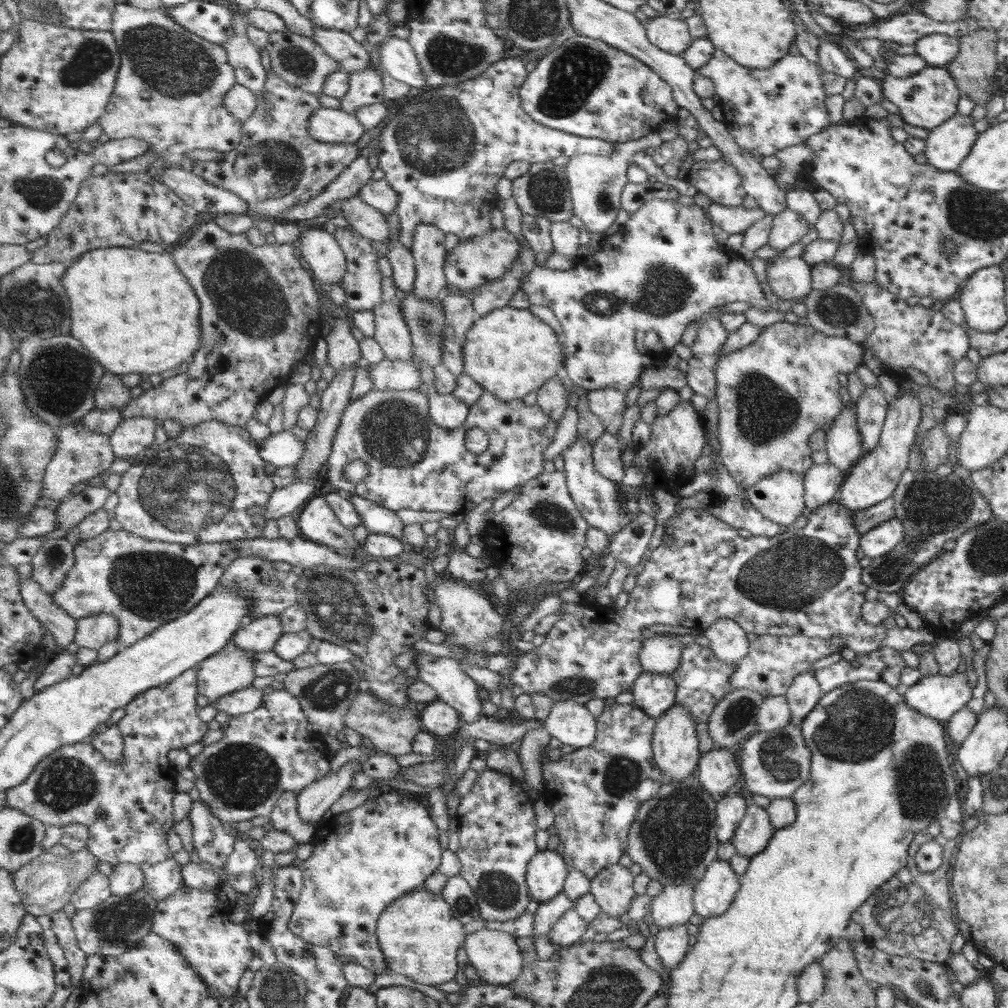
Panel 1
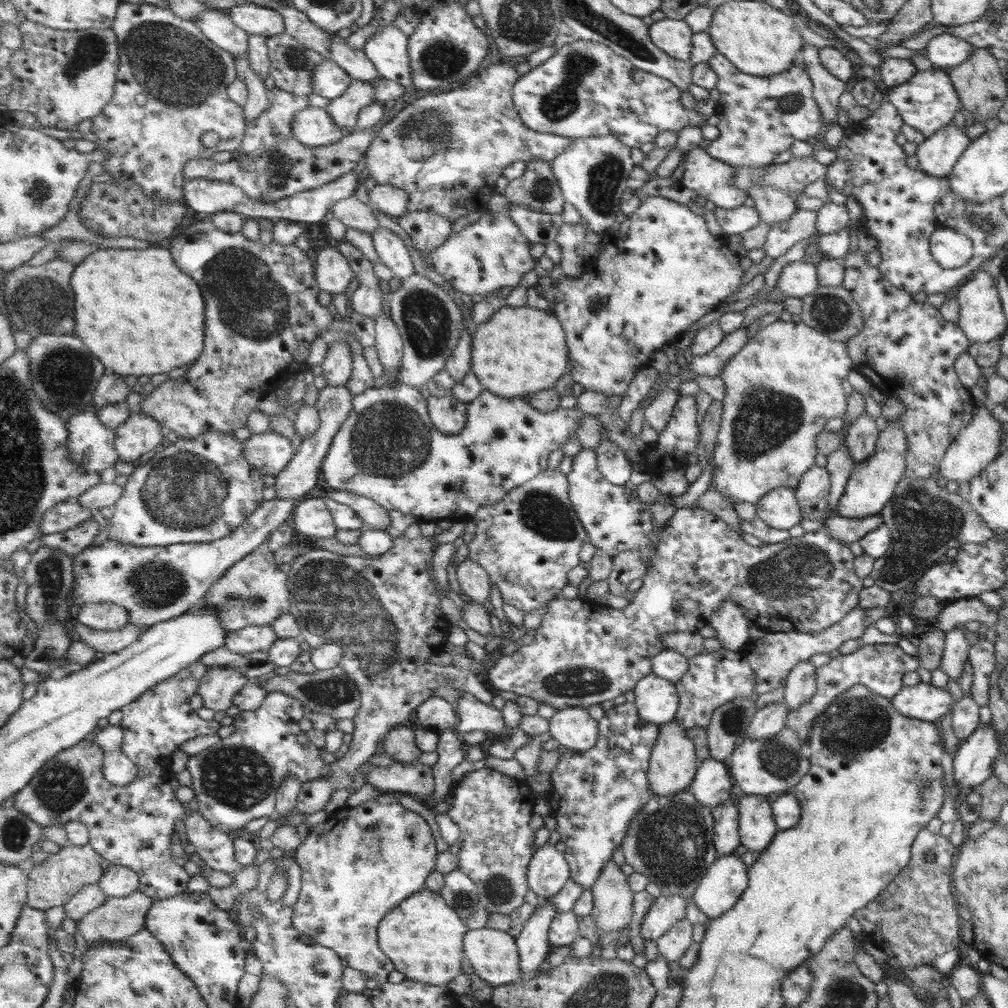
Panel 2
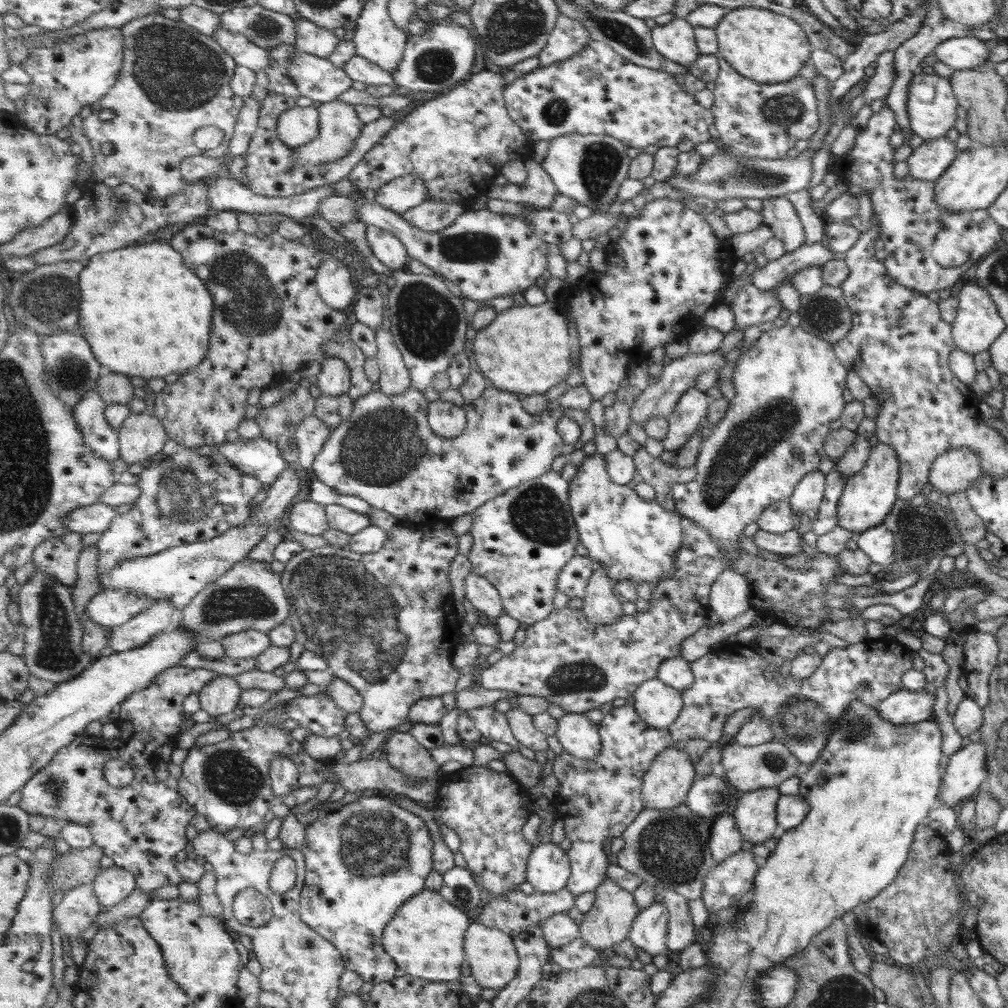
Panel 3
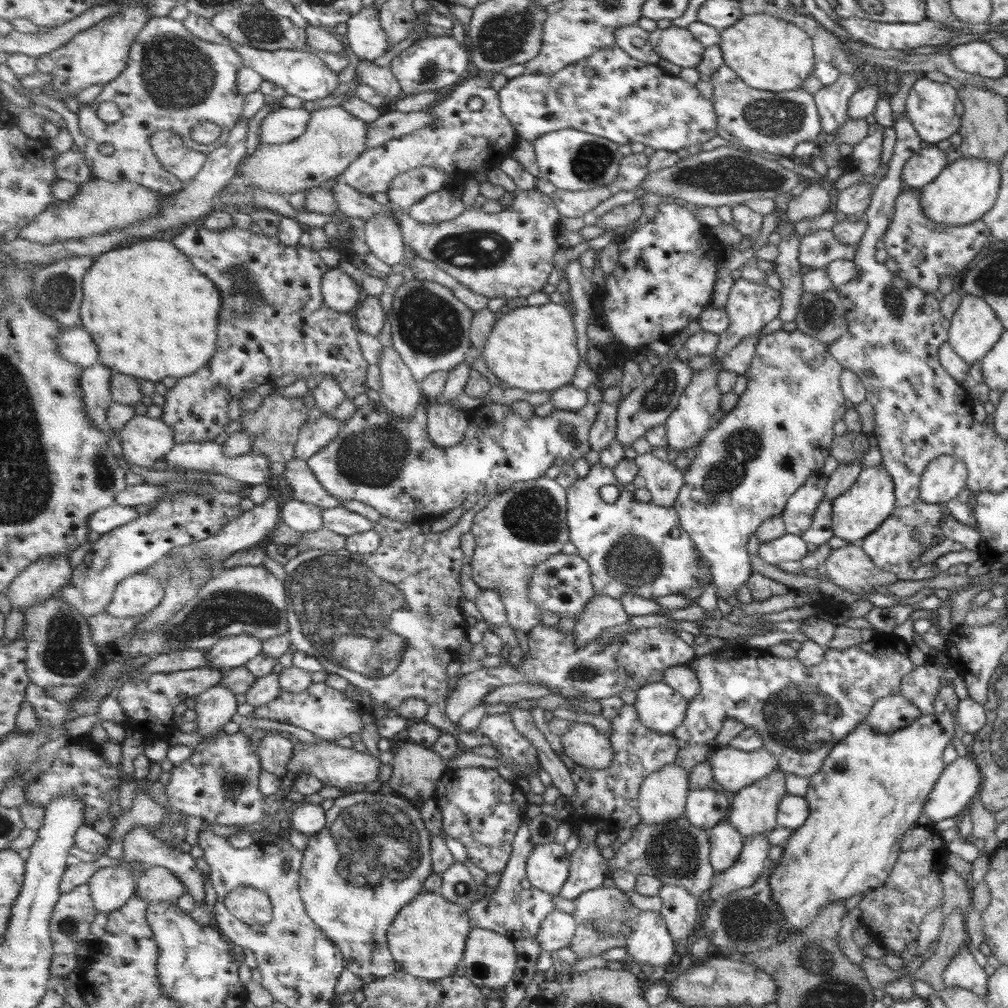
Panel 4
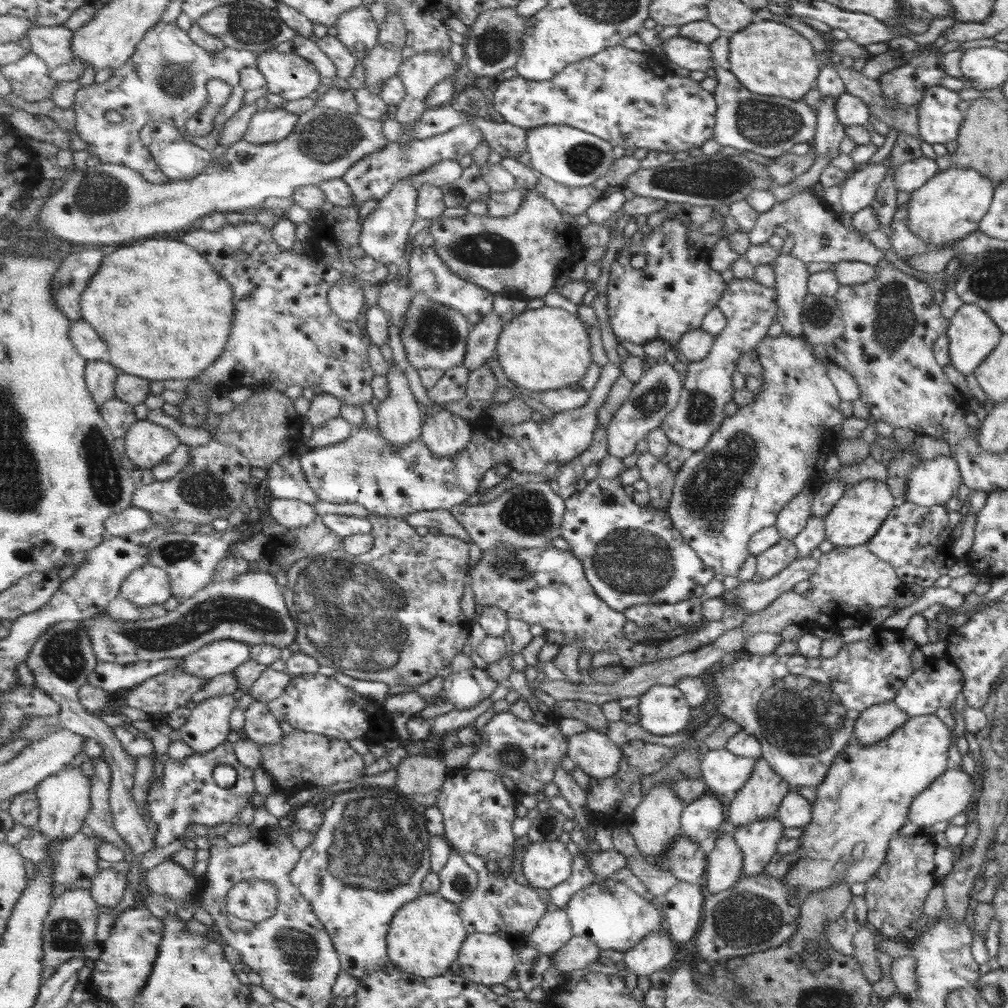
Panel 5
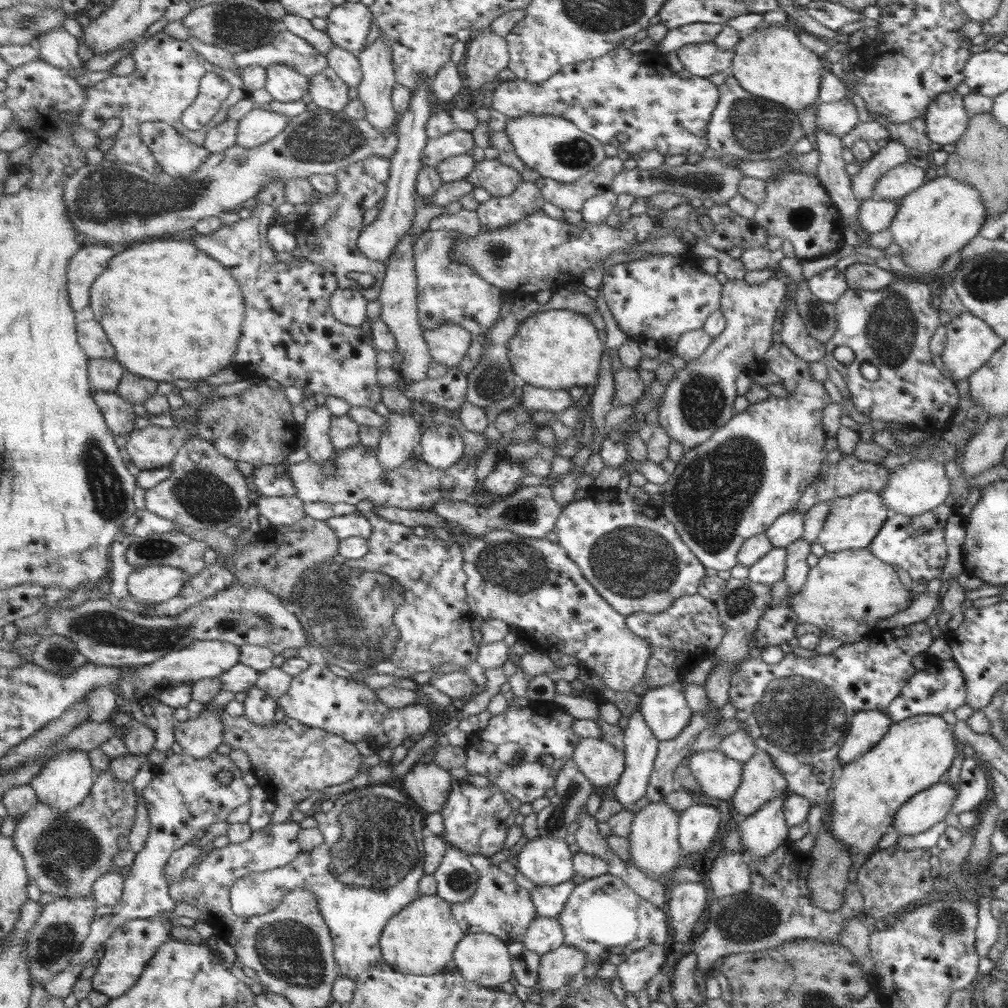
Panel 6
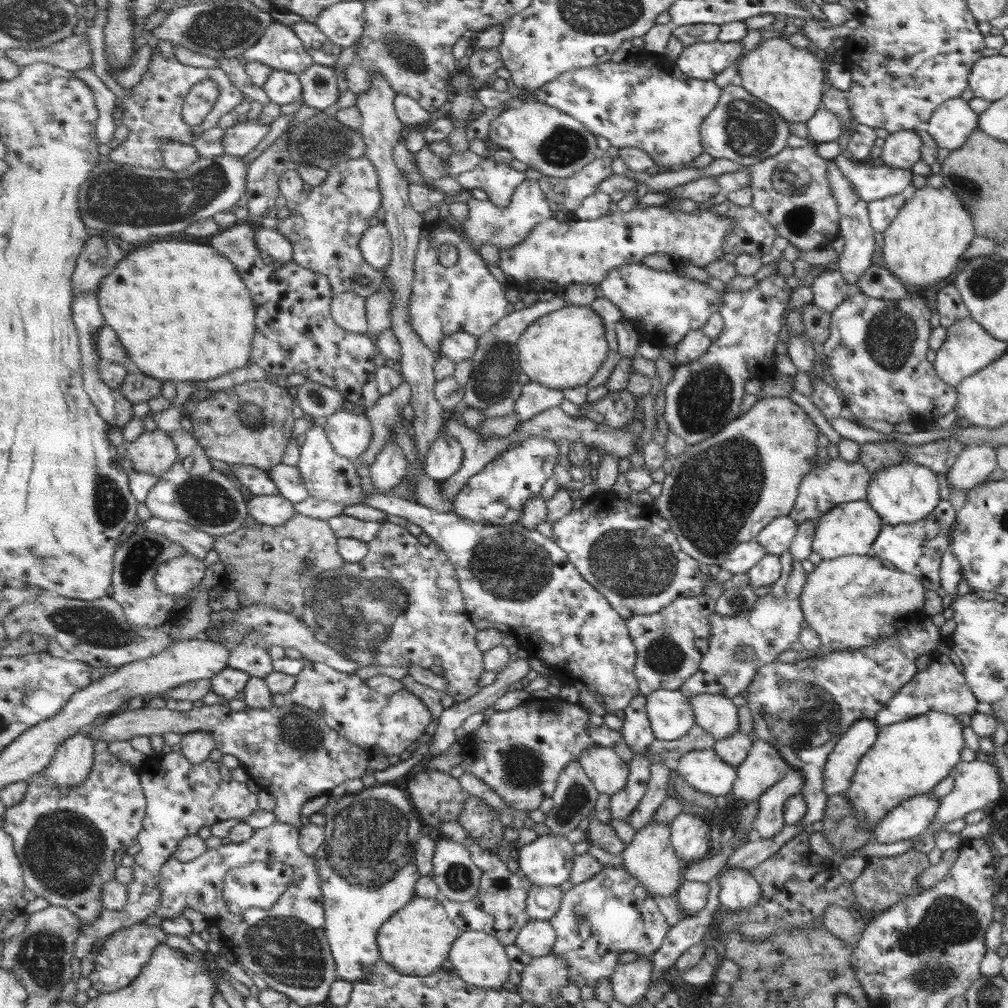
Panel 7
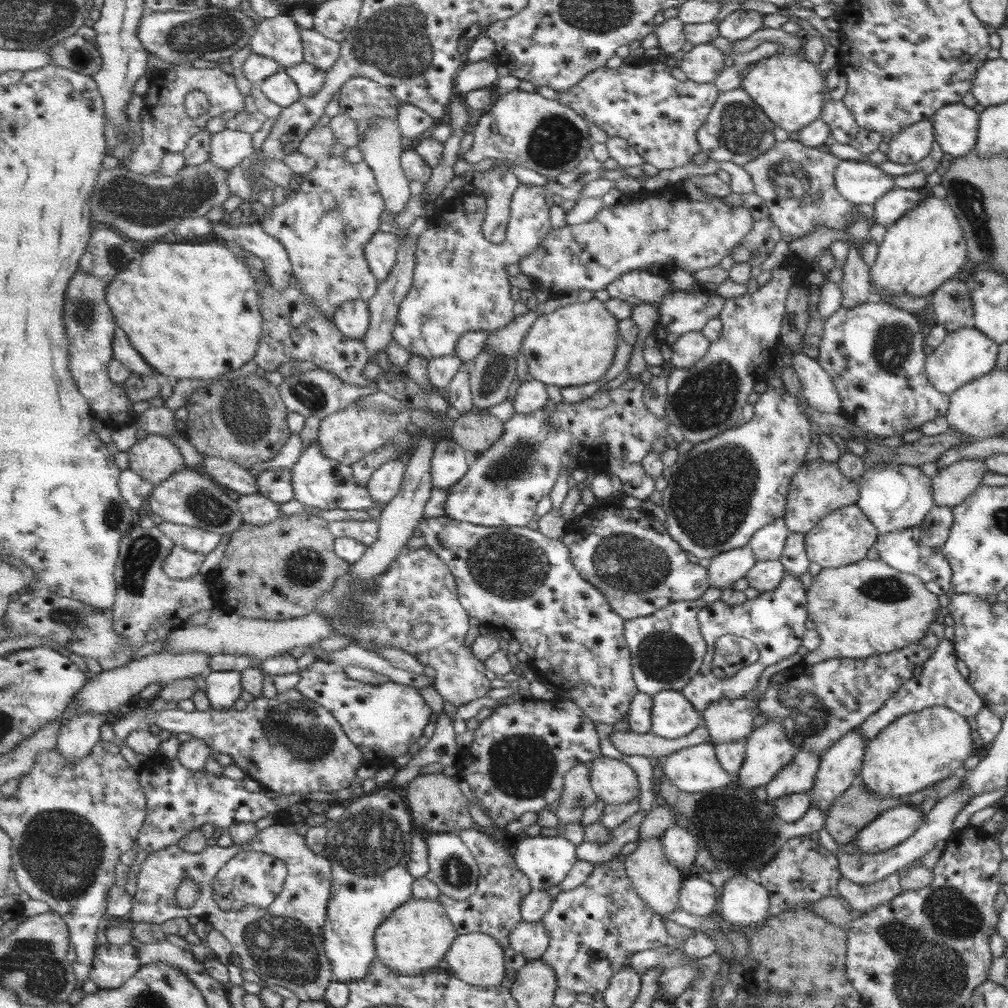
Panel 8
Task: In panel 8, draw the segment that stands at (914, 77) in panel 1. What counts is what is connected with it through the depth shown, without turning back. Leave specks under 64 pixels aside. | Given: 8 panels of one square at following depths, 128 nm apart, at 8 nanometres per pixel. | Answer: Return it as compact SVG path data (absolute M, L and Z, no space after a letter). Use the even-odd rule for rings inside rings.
M949 103L931 117L934 141L954 158L961 158L974 148L978 114L961 103Z

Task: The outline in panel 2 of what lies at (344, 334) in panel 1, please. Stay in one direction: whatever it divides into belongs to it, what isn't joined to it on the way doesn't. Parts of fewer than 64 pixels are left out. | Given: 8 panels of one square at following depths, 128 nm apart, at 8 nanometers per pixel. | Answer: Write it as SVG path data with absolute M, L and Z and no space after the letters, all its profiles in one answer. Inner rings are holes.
M333 342L321 364L326 384L329 386L345 386L351 380L353 360L347 342Z

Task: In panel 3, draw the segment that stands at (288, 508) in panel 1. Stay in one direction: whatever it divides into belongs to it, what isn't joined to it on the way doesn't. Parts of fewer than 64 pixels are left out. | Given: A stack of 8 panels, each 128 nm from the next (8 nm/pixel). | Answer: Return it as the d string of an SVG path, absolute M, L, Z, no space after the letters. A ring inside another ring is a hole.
M250 523L247 527L231 528L225 535L217 539L185 543L175 548L169 548L153 556L143 558L129 558L119 562L117 568L99 573L99 582L106 588L114 590L127 590L128 592L143 592L151 596L156 602L168 600L177 606L177 610L183 610L205 588L209 587L216 579L220 579L229 572L235 564L248 558L253 547L273 529L279 529L282 524L276 523L273 527L261 527L256 523Z

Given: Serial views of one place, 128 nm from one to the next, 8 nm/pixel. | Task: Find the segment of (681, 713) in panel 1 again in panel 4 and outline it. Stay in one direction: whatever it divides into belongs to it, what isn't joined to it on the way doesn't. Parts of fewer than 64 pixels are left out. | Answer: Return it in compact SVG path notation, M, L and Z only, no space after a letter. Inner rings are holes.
M673 762L645 778L637 804L643 824L665 824L686 814L691 791L689 774Z

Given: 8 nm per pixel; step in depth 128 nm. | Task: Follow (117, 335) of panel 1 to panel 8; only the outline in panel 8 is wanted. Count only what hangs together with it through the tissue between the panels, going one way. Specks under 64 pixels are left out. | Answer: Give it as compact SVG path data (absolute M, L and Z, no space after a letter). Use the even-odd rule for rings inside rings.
M160 240L159 242L151 243L151 246L147 248L143 253L141 260L133 260L133 264L129 264L129 268L125 268L125 272L121 270L119 274L110 280L110 284L107 288L107 300L111 305L111 311L115 315L115 320L118 326L120 326L133 343L133 347L145 357L145 361L149 361L151 367L155 371L159 371L168 380L177 380L181 378L191 378L197 380L216 380L222 378L227 372L231 370L239 370L241 366L245 366L249 360L254 360L257 351L259 350L259 344L261 342L261 336L263 336L263 315L261 315L260 305L260 291L257 288L257 281L253 277L253 273L249 266L243 261L239 260L221 240L209 243L174 243L165 242Z

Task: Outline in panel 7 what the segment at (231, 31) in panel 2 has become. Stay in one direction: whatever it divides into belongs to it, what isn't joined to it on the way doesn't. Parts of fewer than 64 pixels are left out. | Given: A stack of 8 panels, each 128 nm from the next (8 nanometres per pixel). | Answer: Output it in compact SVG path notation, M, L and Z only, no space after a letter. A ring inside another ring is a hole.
M274 69L263 87L272 102L279 105L295 104L304 100L301 78L289 71Z

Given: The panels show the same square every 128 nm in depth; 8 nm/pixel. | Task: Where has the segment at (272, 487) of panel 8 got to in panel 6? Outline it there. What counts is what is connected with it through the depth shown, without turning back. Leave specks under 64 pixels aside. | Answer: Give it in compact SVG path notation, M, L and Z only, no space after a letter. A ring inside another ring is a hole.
M357 444L355 449L338 451L338 456L325 467L307 460L288 466L288 474L293 482L296 497L307 502L347 502L357 505L370 500L374 507L388 506L404 510L429 511L439 500L468 501L477 487L475 468L477 461L465 457L447 471L435 469L419 459L411 458L397 471L383 471L376 452L367 451L365 444Z

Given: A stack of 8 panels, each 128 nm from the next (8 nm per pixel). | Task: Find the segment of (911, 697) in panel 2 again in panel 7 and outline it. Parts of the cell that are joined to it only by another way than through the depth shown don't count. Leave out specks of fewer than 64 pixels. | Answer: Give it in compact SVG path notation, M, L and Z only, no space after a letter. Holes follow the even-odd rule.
M861 718L849 725L825 759L821 773L823 794L839 795L849 788L857 762L875 743L876 737L877 726L871 718Z

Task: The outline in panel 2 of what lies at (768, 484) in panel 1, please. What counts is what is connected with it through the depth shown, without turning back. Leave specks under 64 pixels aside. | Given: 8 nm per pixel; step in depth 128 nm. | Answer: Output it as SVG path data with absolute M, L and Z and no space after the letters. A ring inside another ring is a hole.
M777 488L765 494L754 506L756 518L774 530L788 531L799 525L800 515L793 489Z

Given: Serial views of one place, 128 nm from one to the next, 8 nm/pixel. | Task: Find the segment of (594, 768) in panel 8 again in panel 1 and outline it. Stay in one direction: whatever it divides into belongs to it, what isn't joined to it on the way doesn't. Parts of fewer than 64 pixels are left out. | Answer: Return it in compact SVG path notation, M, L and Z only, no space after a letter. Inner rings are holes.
M575 700L555 702L544 725L551 737L575 749L591 746L599 733L597 718Z

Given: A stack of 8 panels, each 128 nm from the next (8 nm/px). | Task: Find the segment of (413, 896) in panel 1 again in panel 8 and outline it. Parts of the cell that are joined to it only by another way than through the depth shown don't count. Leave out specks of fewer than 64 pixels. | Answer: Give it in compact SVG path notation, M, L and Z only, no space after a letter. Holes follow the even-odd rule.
M411 898L401 905L375 933L378 960L399 974L423 974L446 960L459 934L443 904L438 900Z

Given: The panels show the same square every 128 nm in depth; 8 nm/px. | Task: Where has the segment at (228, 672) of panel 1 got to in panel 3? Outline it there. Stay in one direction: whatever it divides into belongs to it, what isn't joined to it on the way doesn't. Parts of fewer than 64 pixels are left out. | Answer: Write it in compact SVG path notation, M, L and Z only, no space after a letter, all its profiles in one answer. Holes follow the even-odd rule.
M221 675L205 685L198 695L202 709L215 717L237 710L243 691L233 676Z

